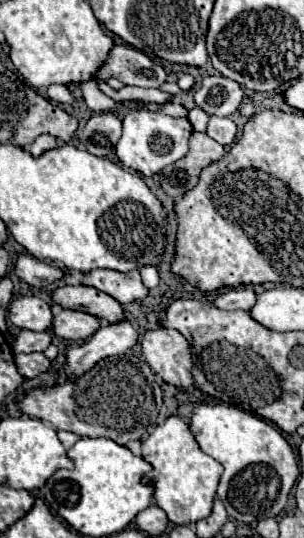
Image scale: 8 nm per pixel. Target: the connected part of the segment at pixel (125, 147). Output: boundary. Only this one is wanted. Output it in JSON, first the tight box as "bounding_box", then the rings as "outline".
{"bounding_box":[115,111,193,175],"outline":[[[129,111],[123,119],[123,135],[115,145],[115,153],[119,157],[119,161],[141,173],[141,175],[155,175],[159,173],[163,167],[175,163],[177,159],[181,159],[187,153],[187,139],[191,135],[193,127],[187,119],[173,119],[155,111]]]}

